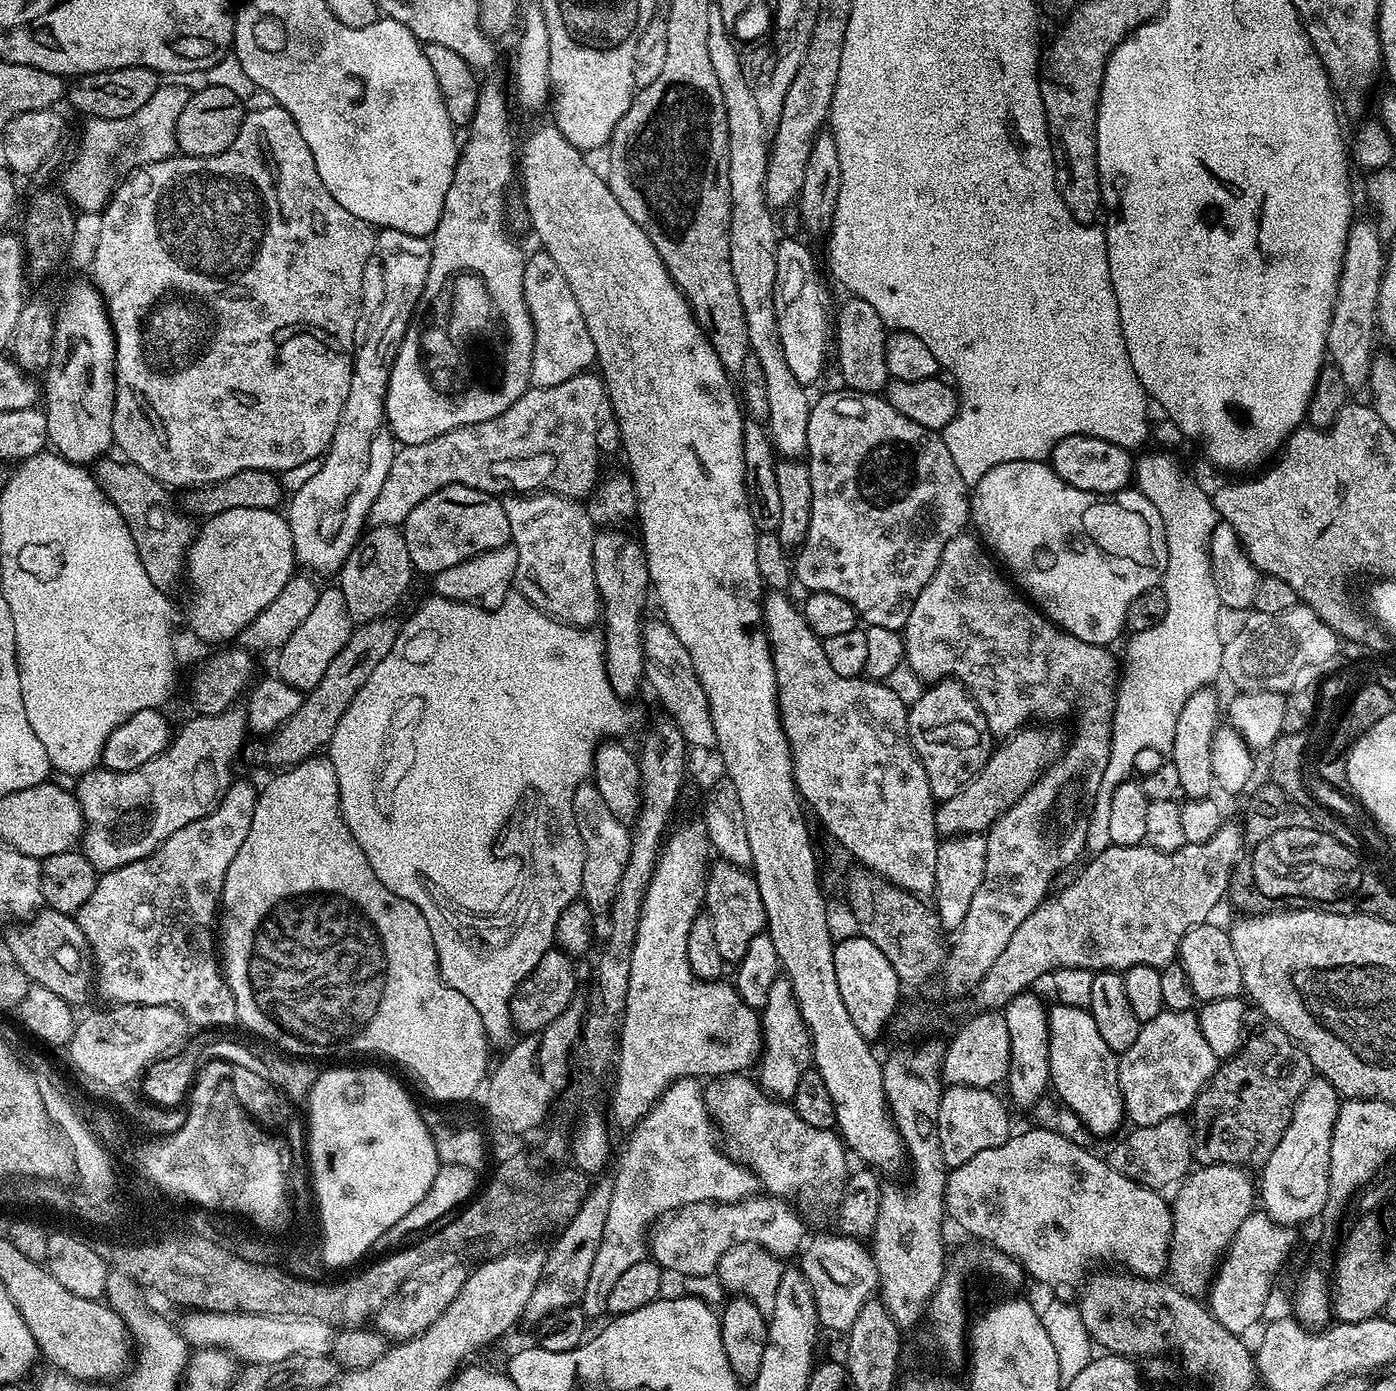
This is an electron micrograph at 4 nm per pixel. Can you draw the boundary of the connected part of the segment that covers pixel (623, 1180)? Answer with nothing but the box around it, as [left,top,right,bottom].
[582,1077,758,1316]

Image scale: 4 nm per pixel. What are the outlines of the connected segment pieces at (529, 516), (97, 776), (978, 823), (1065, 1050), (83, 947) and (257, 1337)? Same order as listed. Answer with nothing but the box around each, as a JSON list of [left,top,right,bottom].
[[503,490,602,630],[74,706,249,873],[936,726,1066,837],[1048,1002,1125,1137],[6,906,94,1006],[178,1310,334,1366]]

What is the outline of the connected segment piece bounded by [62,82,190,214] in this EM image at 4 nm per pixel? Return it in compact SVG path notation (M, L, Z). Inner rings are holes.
M172 82L172 85L161 86L138 110L135 116L127 116L124 120L99 120L89 119L84 128L84 133L80 136L80 149L76 152L76 157L67 161L63 169L64 184L62 191L73 205L81 213L96 212L103 213L107 208L109 200L112 198L114 185L117 183L116 168L112 165L112 156L120 152L120 144L128 144L140 132L140 145L136 152L147 163L153 164L159 160L167 160L169 156L177 151L176 147L176 119L178 114L182 114L186 106L190 92L184 89L180 82ZM81 208L81 209L80 209Z

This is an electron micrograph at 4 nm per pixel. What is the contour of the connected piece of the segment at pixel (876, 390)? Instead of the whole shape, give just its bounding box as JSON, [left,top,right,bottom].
[834,295,889,394]

